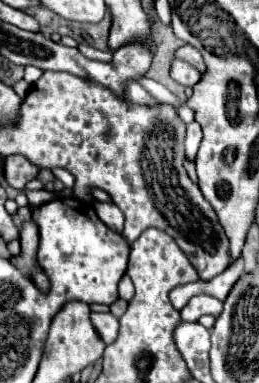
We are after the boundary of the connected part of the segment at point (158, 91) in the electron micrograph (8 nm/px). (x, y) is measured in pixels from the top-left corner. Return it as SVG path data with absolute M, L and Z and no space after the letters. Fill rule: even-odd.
M142 76L137 82L143 86L143 88L145 88L154 98L159 100L159 102L169 103L176 107L180 106L179 100L176 100L173 94L169 94L168 90L162 87L162 84L151 80L146 76Z

